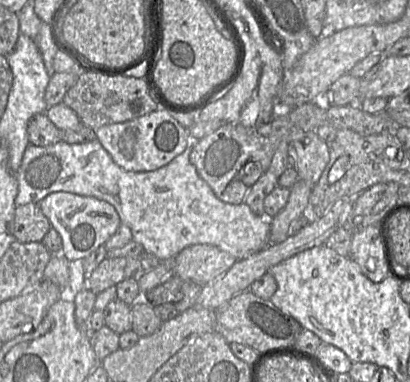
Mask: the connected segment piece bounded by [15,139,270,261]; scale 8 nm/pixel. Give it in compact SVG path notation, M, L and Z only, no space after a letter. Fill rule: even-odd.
M98 139L69 144L29 144L16 173L16 206L38 204L53 192L67 191L95 197L116 209L121 223L127 225L133 240L160 261L174 259L184 248L207 244L219 248L237 260L269 245L269 220L254 214L243 202L229 204L216 197L211 187L198 175L190 162L192 144L167 165L146 172L126 171L118 166Z

